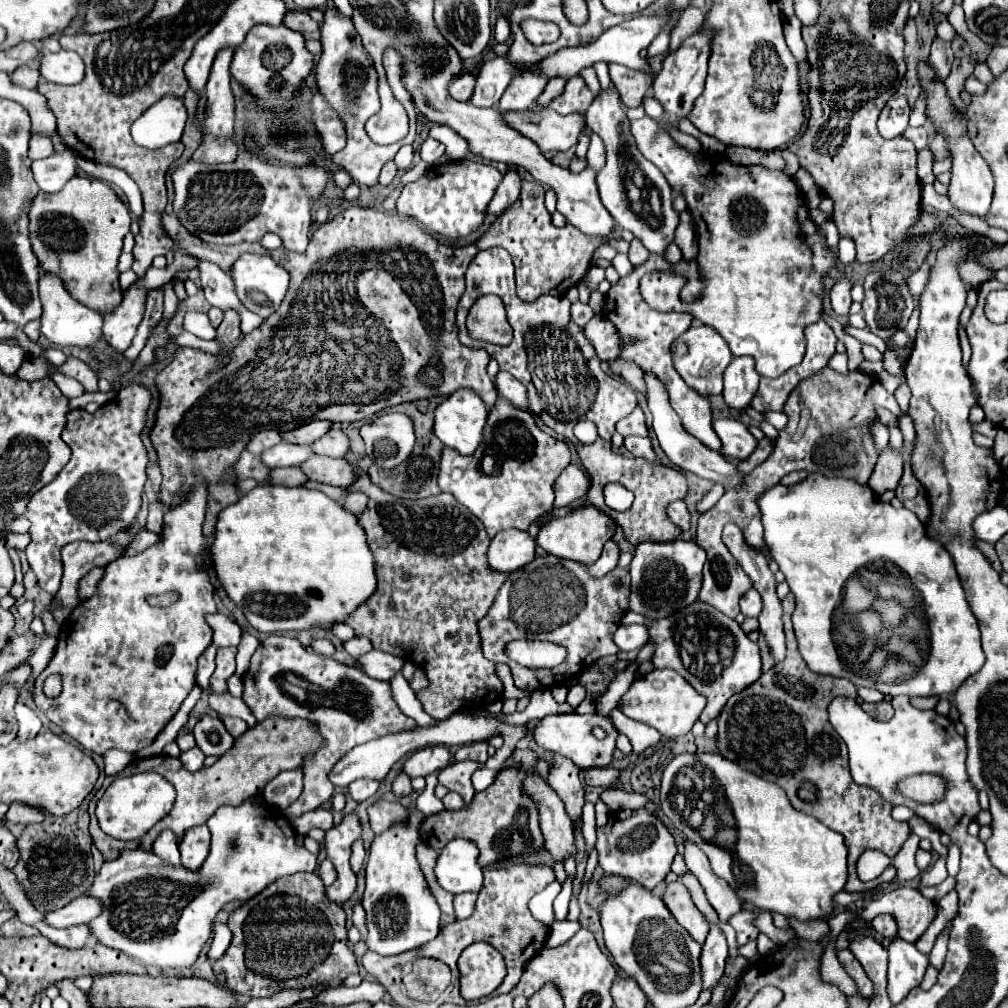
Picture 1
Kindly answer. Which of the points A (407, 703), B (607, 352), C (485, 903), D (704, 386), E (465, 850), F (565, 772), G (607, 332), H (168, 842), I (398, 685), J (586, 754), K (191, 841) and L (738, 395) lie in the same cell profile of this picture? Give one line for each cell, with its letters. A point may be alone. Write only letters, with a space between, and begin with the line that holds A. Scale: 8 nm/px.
A I
B G
C
D
E
F
H
J
K
L

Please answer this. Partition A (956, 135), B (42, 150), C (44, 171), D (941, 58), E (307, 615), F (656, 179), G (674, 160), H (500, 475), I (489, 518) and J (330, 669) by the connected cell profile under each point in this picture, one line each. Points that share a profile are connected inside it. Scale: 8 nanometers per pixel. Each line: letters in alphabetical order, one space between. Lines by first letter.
A
B
C
D
E
F
G
H I
J

